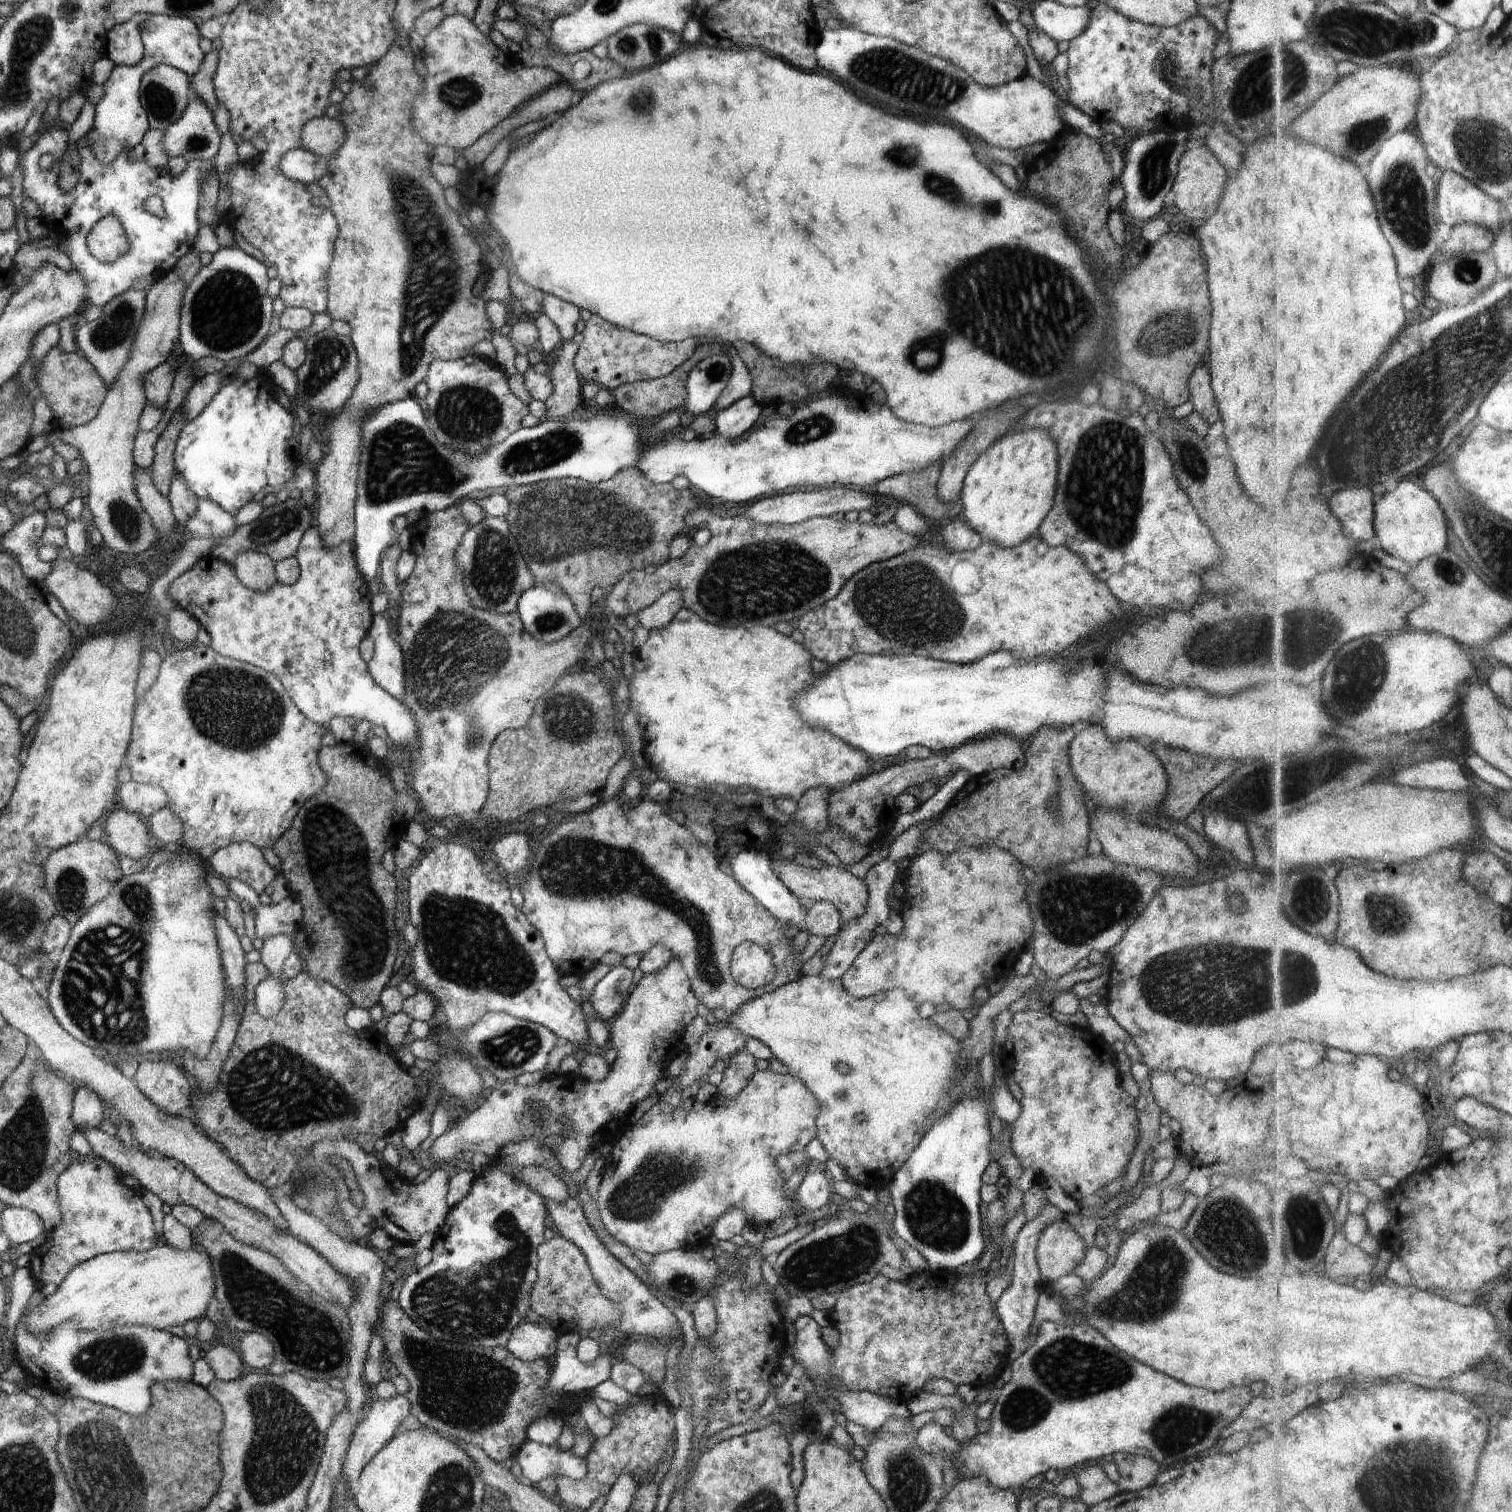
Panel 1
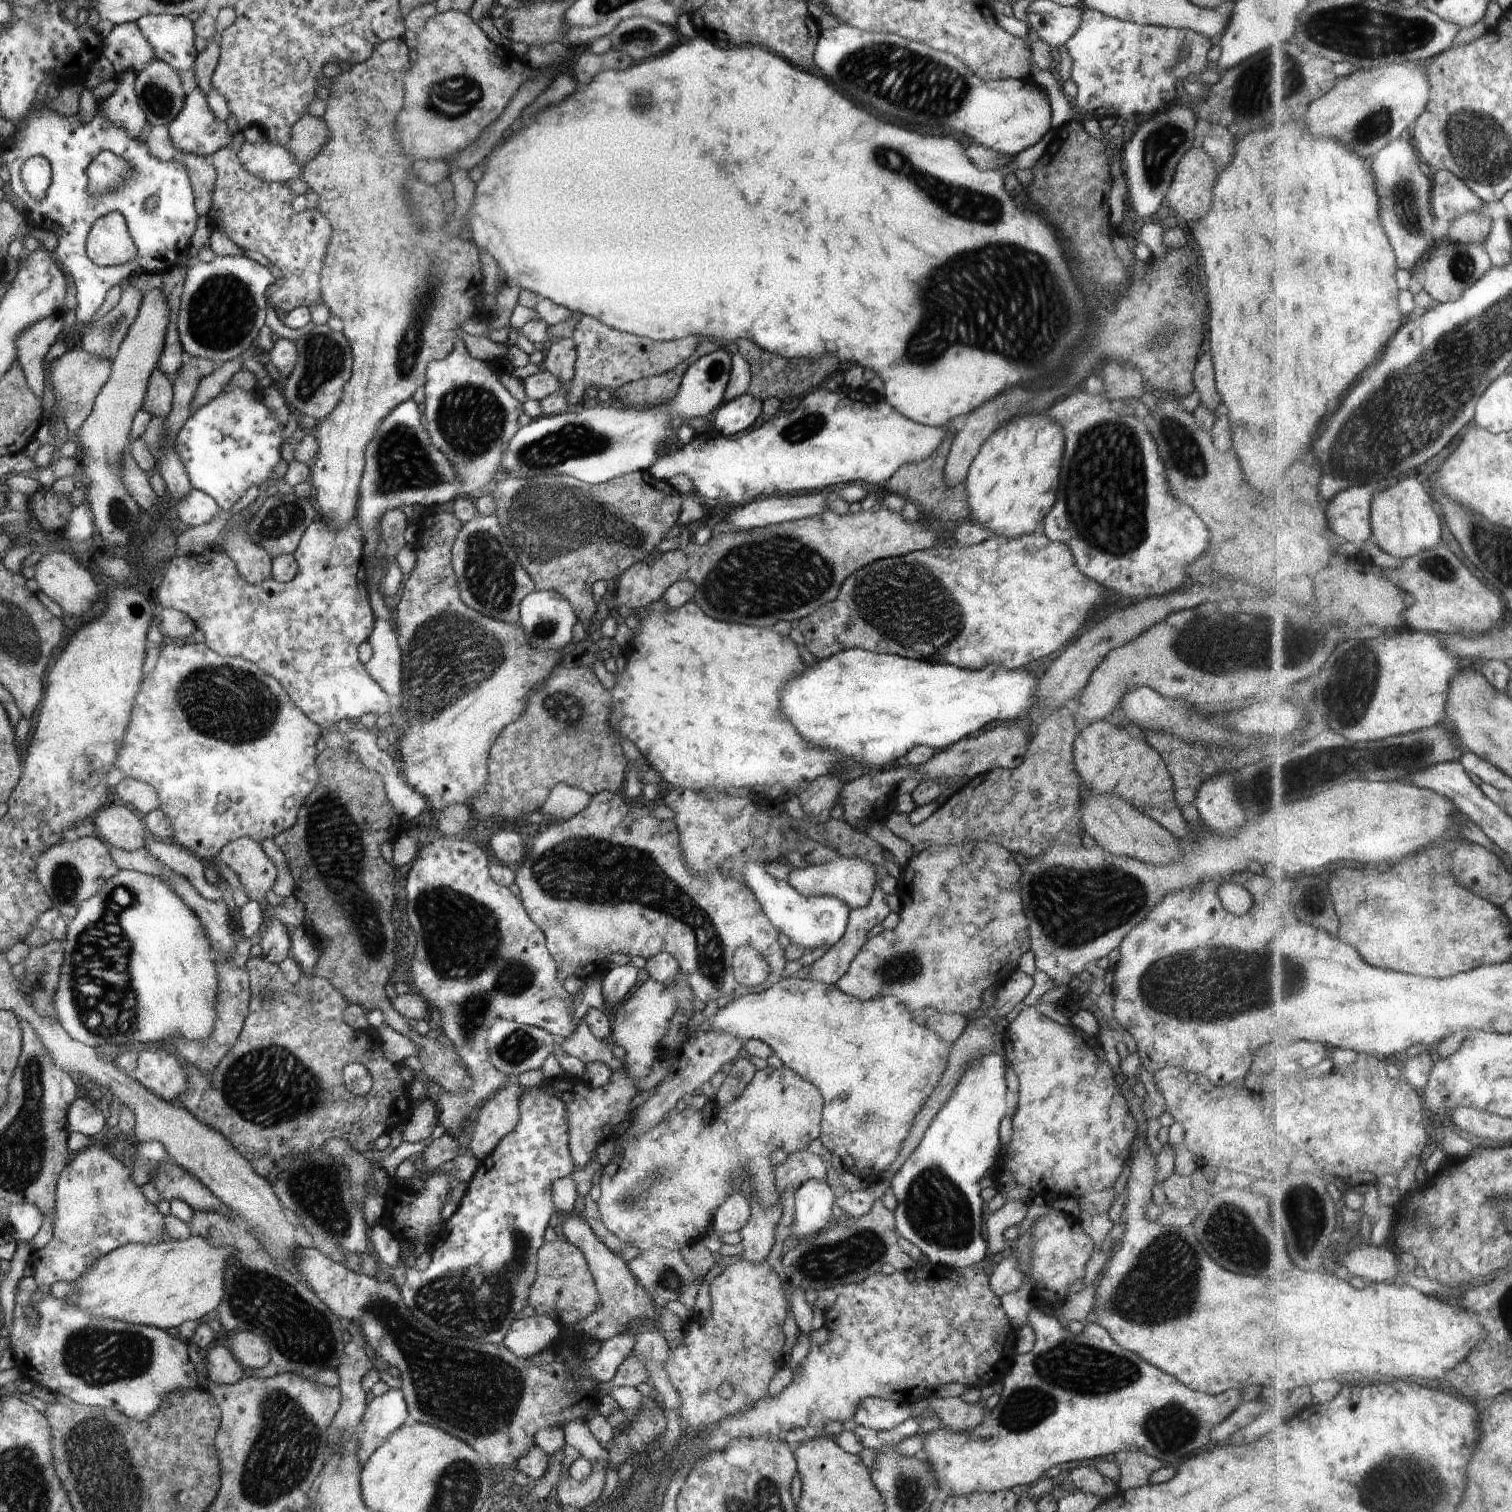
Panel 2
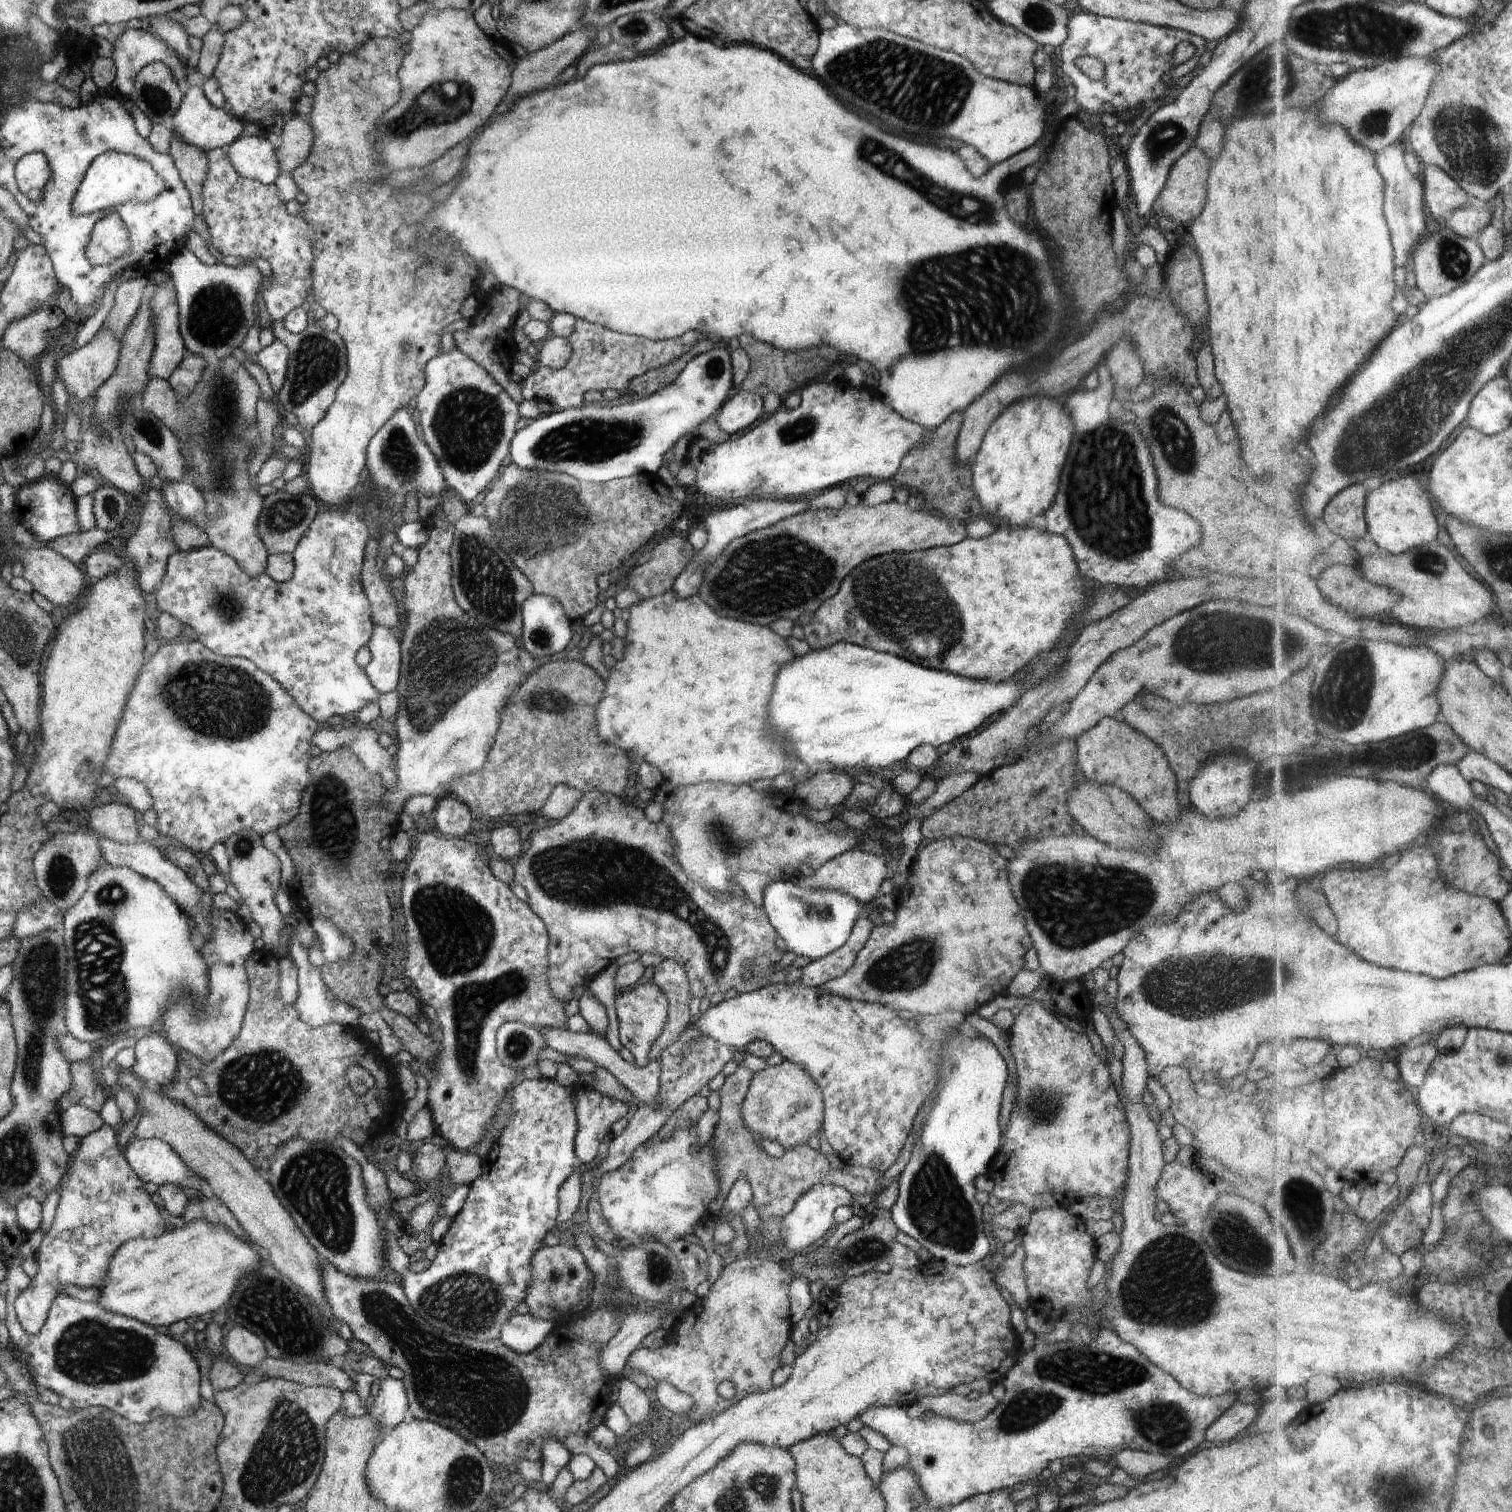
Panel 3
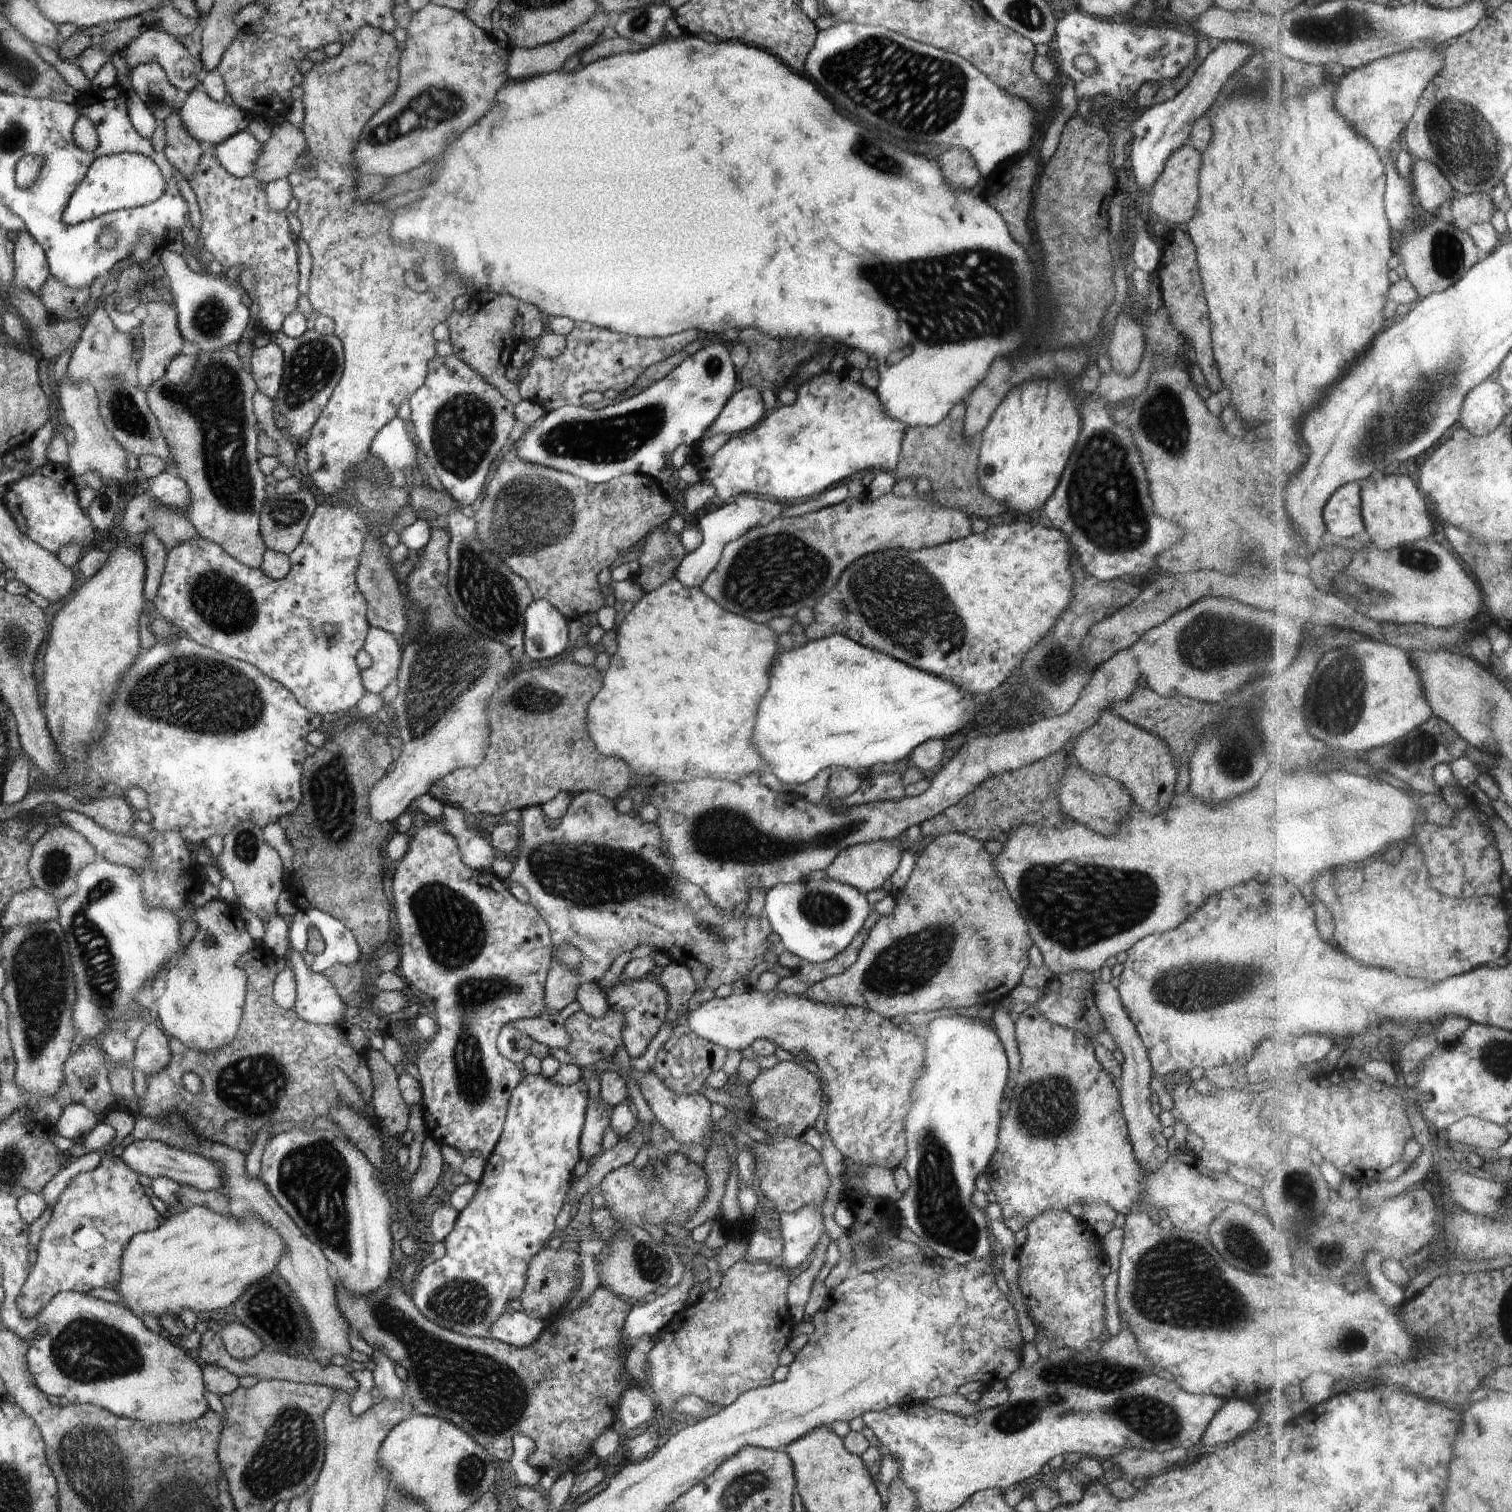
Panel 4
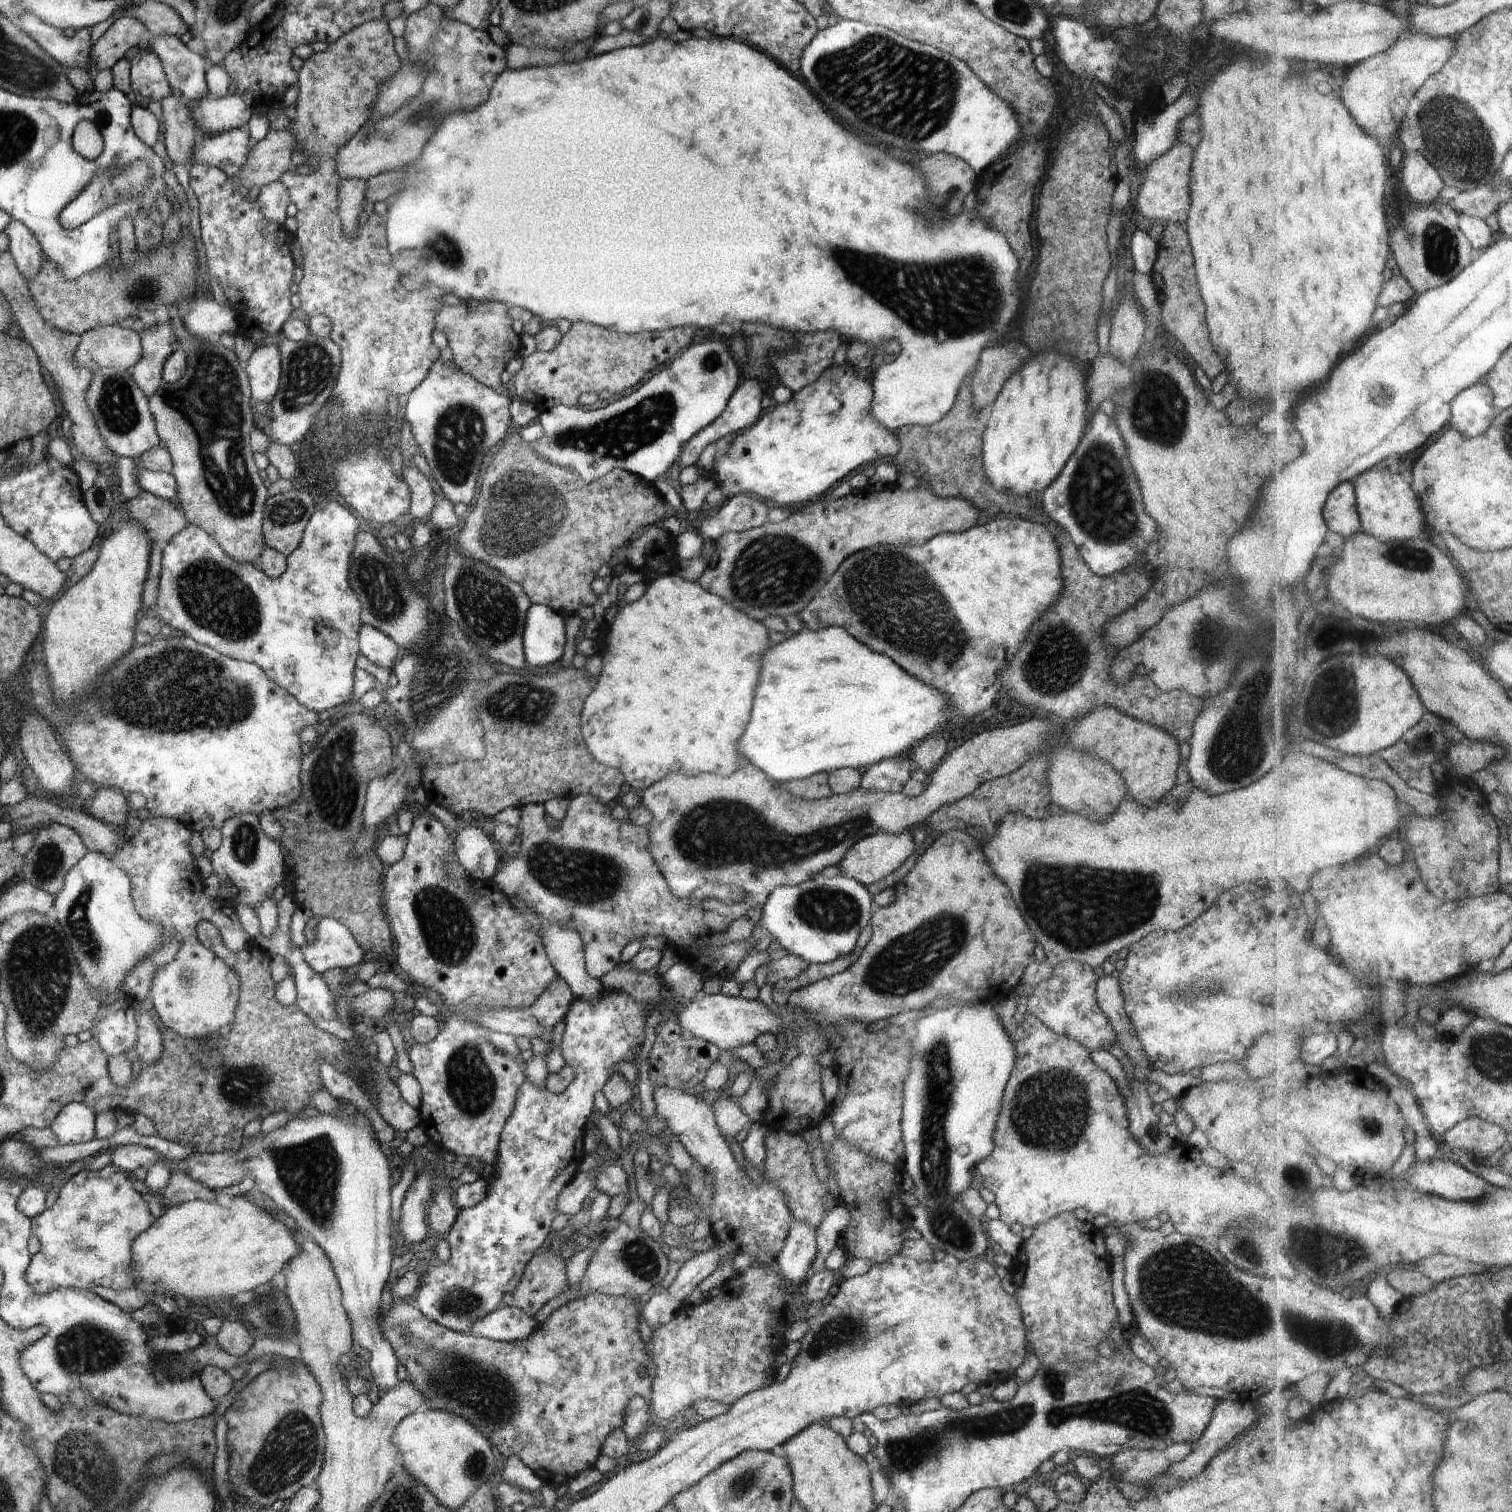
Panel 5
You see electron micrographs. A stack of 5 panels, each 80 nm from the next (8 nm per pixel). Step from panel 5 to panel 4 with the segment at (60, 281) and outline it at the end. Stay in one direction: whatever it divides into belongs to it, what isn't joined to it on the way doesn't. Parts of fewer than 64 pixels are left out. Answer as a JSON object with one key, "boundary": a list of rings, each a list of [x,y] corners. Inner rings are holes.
{"boundary":[[[50,274],[46,284],[39,292],[39,297],[51,319],[65,321],[80,318],[76,311],[84,308],[84,303],[89,300],[89,294],[90,287],[73,289],[62,284]]]}

